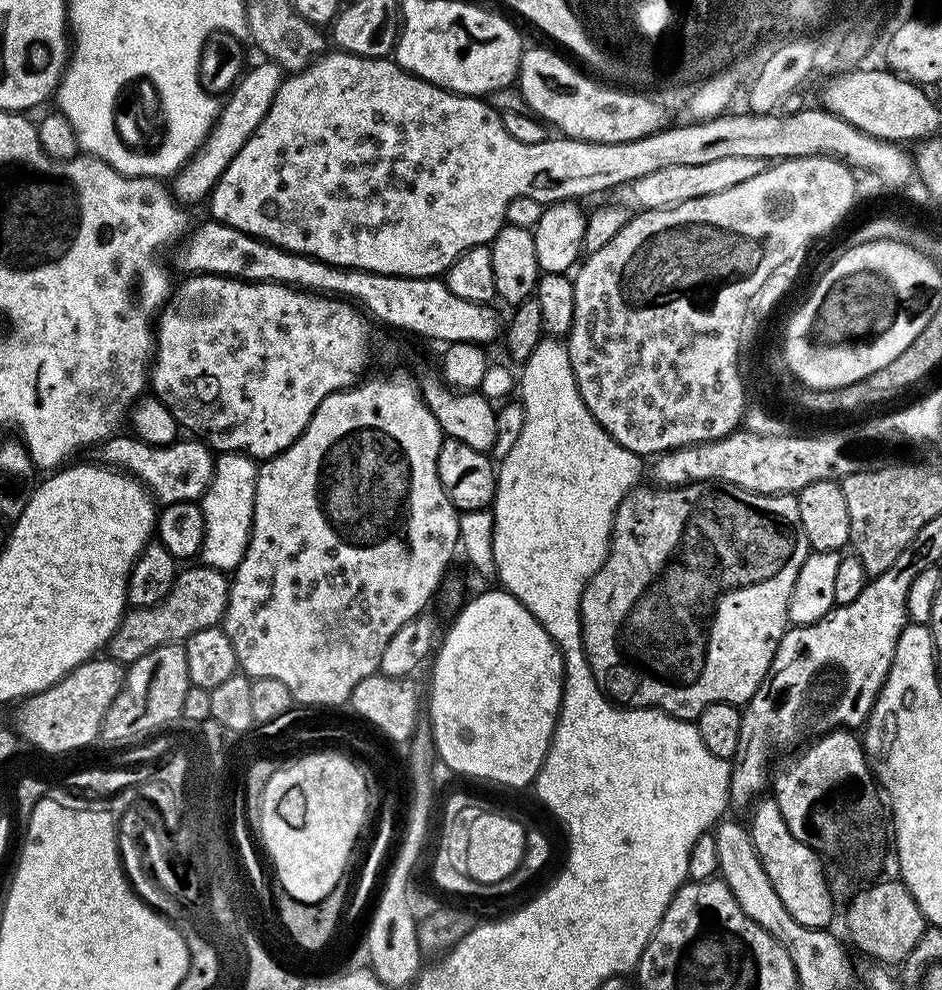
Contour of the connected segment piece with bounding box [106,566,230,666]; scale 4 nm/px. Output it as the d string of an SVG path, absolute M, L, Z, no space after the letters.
M199 566L188 568L179 573L166 598L154 606L145 608L129 607L120 620L114 634L108 639L107 659L117 660L125 666L138 662L142 654L150 654L150 650L158 650L158 646L179 644L189 640L198 630L215 628L224 619L224 611L228 605L229 577L217 568Z

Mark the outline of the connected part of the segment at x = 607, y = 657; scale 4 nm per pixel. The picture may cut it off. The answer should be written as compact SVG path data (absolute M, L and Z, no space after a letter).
M718 480L694 482L677 488L642 487L634 487L617 506L613 514L611 544L604 567L590 578L581 596L581 638L596 685L617 705L625 708L659 708L667 716L693 722L700 717L702 710L706 710L706 706L714 702L747 705L758 686L768 677L770 662L774 662L778 642L782 642L789 627L790 594L794 590L798 570L802 570L802 562L806 562L810 551L806 530L802 530L802 517L798 515L795 495L767 496L733 484L722 484Z

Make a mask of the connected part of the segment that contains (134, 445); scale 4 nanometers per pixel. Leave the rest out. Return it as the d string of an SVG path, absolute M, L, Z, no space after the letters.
M117 434L104 441L95 449L95 459L105 468L115 468L117 472L126 472L144 485L152 494L157 505L174 502L199 502L204 497L210 482L214 478L216 456L199 438L177 438L170 444L148 444L135 434Z

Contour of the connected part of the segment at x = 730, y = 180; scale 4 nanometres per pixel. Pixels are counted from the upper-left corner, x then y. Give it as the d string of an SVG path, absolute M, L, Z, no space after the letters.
M718 158L714 162L702 162L698 166L666 166L666 170L654 170L654 174L646 174L646 178L638 178L627 189L627 203L636 210L649 208L669 208L682 202L690 202L690 198L702 198L706 194L719 194L722 190L730 190L730 186L738 186L762 174L766 161L762 158Z

